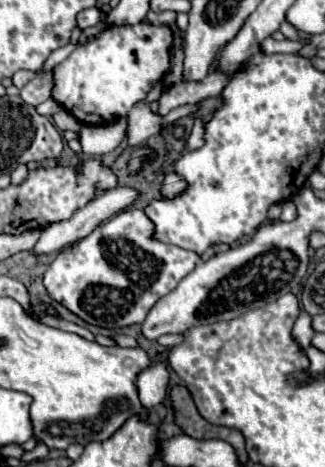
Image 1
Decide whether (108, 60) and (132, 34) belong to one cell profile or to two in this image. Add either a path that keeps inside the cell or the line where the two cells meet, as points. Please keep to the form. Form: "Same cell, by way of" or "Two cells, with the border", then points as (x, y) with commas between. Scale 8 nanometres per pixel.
Same cell, by way of (109, 67)

